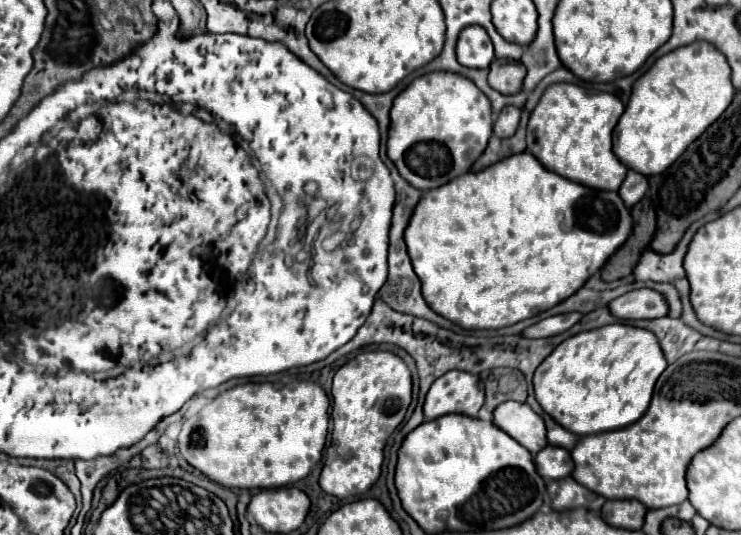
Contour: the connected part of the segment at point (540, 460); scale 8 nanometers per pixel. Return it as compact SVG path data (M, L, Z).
M546 445L538 455L536 455L536 469L538 475L544 479L558 479L558 477L568 477L574 463L570 457L570 451L554 445Z

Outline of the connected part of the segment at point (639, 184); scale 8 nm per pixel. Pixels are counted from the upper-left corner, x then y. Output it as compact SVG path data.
M628 171L626 179L620 185L618 195L622 195L622 201L624 201L626 207L632 207L632 205L636 205L644 197L646 189L648 189L648 179L642 177L636 171Z

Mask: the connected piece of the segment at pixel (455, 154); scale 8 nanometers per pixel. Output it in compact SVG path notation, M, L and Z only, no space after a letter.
M434 71L414 79L390 109L388 157L416 189L440 187L470 171L492 135L492 109L486 95L466 77Z

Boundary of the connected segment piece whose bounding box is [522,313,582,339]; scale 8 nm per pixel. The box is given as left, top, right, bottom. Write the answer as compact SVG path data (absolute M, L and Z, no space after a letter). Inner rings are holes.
M562 313L562 315L552 315L546 317L534 325L530 325L528 329L522 331L522 337L530 337L530 339L538 339L538 337L552 337L558 335L566 329L570 329L578 319L582 317L582 313Z

